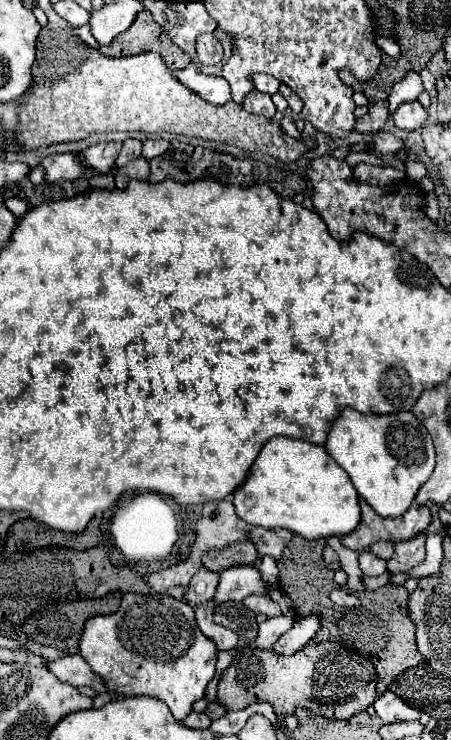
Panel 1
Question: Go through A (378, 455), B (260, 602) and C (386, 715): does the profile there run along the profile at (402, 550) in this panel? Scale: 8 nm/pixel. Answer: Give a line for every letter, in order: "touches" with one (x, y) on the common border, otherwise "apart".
A: apart
B: apart
C: apart

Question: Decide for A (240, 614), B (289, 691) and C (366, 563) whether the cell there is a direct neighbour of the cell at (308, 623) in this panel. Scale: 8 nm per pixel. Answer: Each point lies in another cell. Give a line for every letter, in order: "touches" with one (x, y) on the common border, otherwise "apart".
A: apart
B: touches (294, 652)
C: apart

